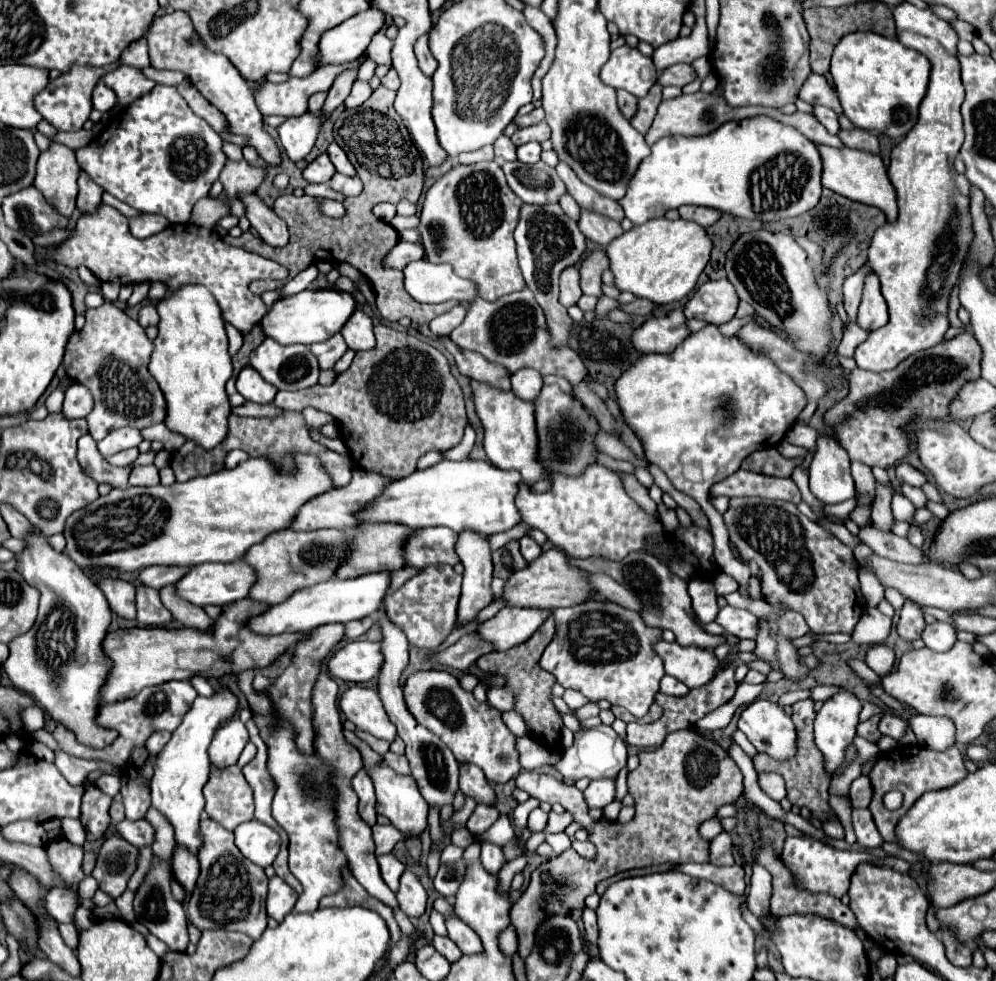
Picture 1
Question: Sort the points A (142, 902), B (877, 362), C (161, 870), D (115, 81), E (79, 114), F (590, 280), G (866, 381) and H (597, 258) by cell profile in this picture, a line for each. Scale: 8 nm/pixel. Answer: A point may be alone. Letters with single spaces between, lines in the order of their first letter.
A C
B
D
E
F H
G

